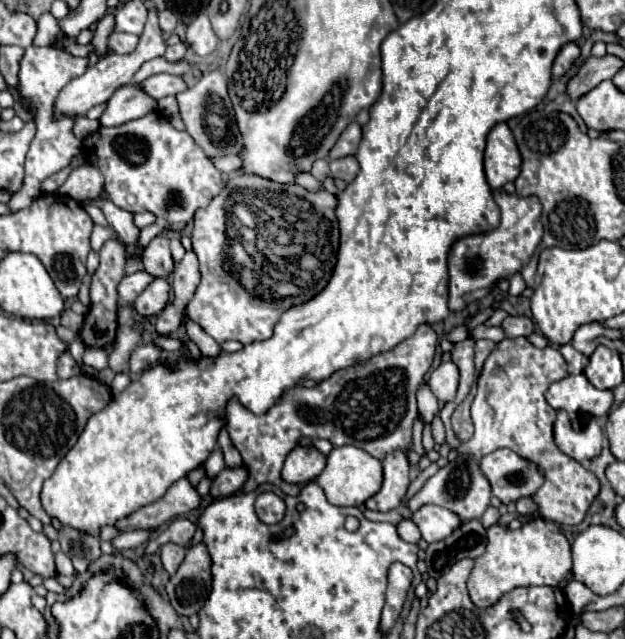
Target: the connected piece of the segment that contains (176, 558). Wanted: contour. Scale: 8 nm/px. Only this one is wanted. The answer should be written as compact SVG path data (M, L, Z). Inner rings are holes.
M167 542L167 544L161 546L161 562L163 562L163 568L169 574L173 574L179 568L183 558L185 558L185 548L183 546L173 544L173 542Z

